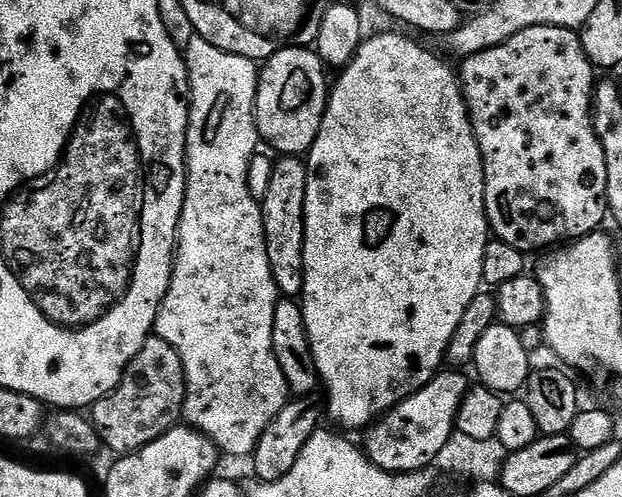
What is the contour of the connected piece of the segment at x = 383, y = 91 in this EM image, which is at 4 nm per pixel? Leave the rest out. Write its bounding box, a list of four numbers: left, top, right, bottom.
[302,31,490,429]

